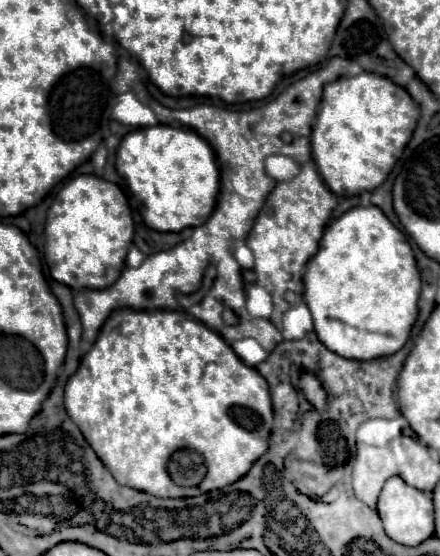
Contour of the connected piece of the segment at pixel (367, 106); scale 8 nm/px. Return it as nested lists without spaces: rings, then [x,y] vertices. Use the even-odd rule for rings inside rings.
[[[359,73],[323,87],[323,101],[311,135],[313,161],[335,195],[353,197],[379,187],[401,157],[417,125],[419,105],[389,77]]]

